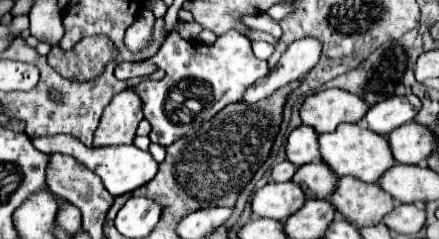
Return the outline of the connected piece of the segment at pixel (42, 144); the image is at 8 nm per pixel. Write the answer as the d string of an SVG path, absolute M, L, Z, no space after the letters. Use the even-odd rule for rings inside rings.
M55 135L55 137L37 137L33 139L35 147L43 153L67 153L73 155L77 161L85 163L91 171L95 171L103 185L107 187L107 191L115 197L123 195L123 193L131 193L137 187L149 183L155 175L157 175L157 161L151 157L151 153L137 149L135 145L117 145L117 147L85 147L79 139L71 137L71 135Z

